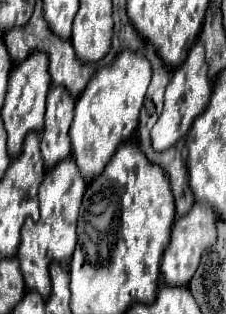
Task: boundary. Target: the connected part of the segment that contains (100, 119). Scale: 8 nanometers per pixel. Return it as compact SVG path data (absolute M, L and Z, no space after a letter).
M123 51L113 65L97 71L75 105L75 119L69 135L73 141L73 159L87 181L101 175L113 151L131 139L139 123L139 111L151 81L151 63L137 51Z

